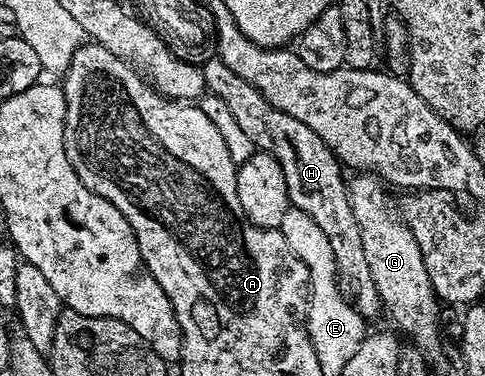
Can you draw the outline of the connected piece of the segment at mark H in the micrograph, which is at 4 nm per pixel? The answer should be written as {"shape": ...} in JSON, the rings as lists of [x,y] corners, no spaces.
{"shape":[[[206,58],[200,64],[200,69],[208,94],[225,102],[230,117],[237,122],[238,129],[254,143],[252,146],[279,161],[279,169],[283,169],[283,177],[287,181],[290,204],[307,213],[307,217],[311,217],[311,221],[323,229],[331,245],[331,253],[335,253],[341,292],[364,319],[373,321],[377,314],[382,314],[381,298],[375,289],[375,281],[371,281],[371,269],[367,269],[363,233],[359,233],[359,221],[355,221],[355,213],[351,209],[347,179],[341,176],[343,167],[333,150],[302,121],[275,109],[253,85],[239,77],[219,58]]]}

